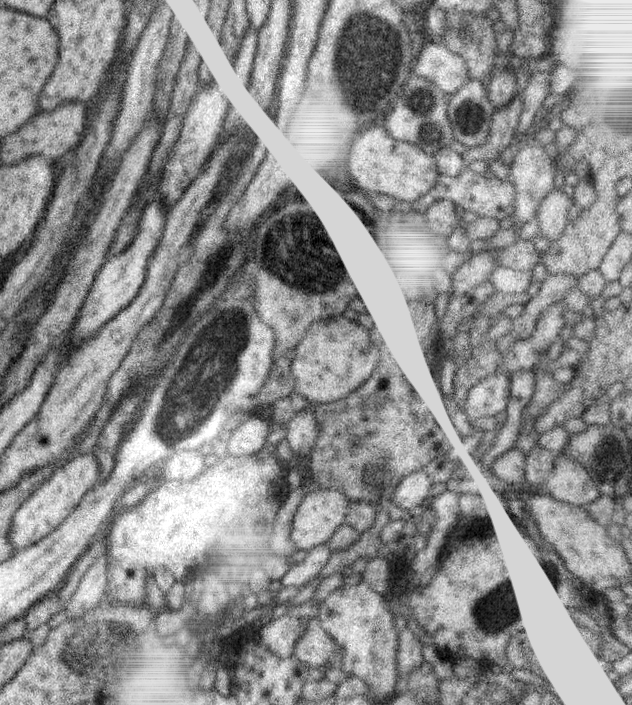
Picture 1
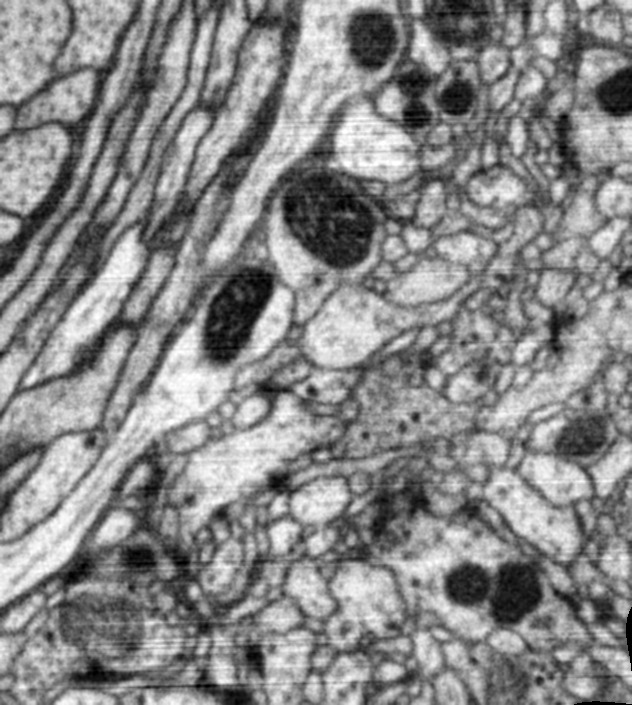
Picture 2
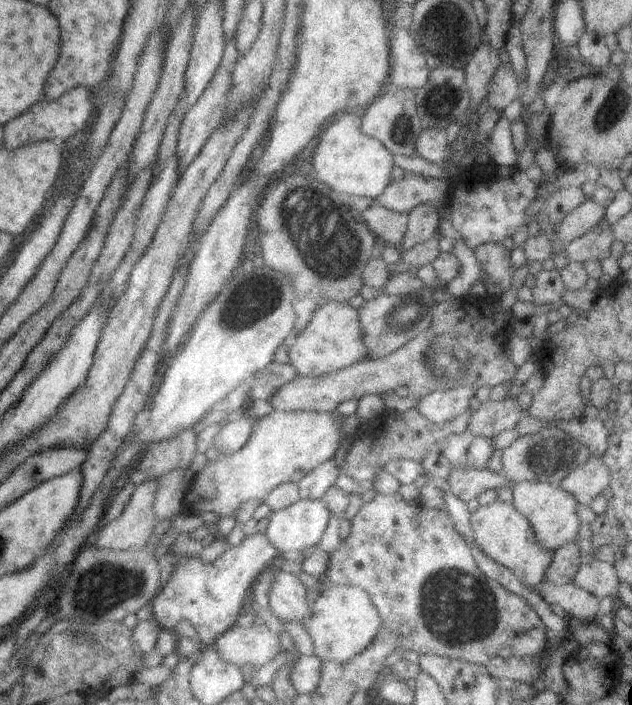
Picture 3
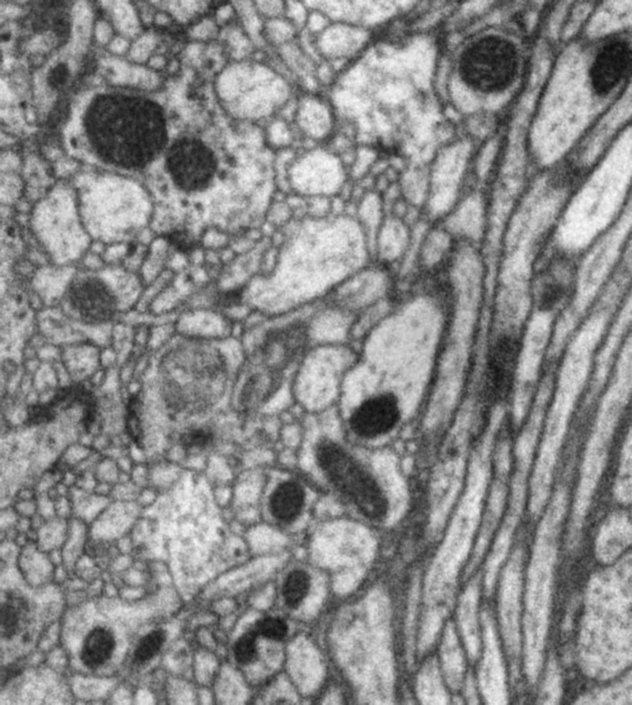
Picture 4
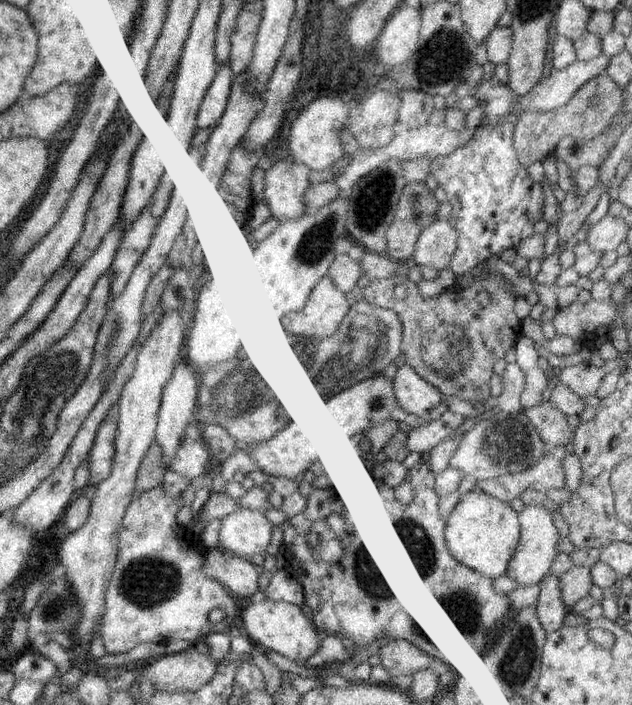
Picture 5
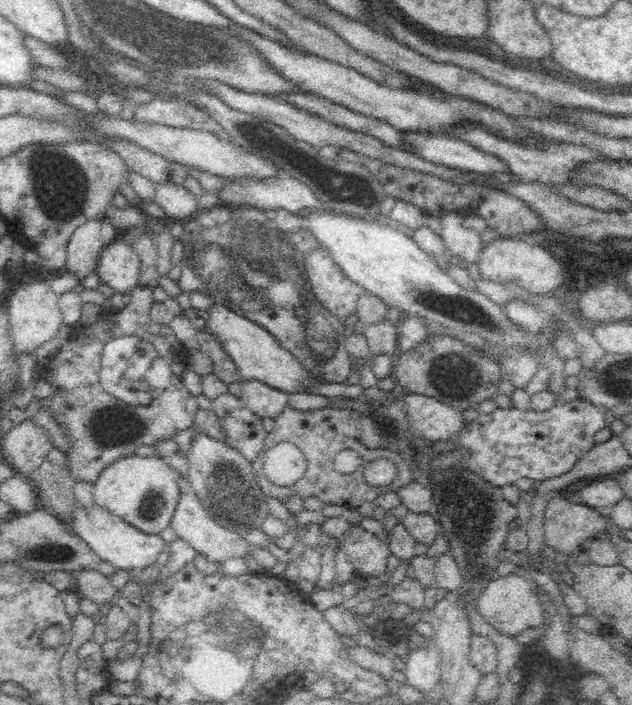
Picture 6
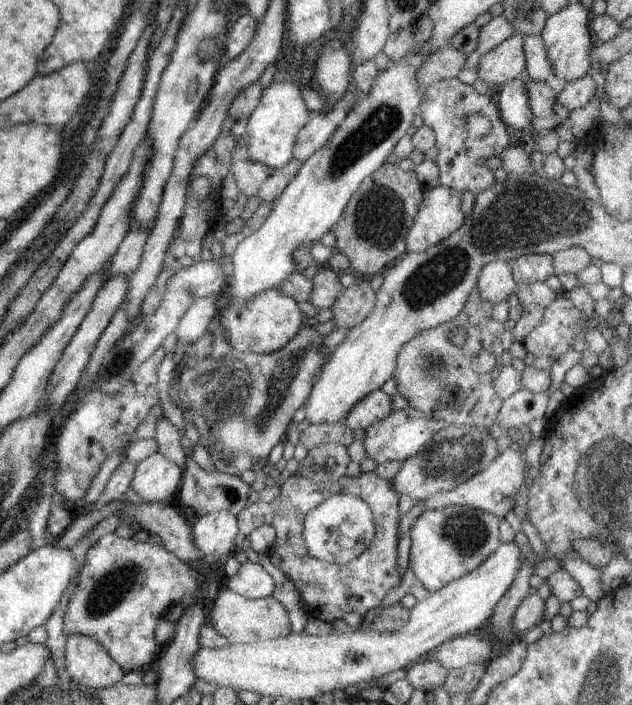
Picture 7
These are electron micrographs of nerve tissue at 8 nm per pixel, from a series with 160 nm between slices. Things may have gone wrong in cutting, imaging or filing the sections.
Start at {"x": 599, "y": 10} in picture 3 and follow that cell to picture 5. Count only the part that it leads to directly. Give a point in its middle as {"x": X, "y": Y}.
{"x": 571, "y": 18}

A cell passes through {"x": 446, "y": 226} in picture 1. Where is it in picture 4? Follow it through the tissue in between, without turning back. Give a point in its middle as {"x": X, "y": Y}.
{"x": 248, "y": 485}

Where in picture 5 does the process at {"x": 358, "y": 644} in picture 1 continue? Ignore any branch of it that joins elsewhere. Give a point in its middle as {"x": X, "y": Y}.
{"x": 279, "y": 626}

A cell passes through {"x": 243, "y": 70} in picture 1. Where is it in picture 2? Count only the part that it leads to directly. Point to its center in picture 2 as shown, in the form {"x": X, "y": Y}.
{"x": 178, "y": 161}

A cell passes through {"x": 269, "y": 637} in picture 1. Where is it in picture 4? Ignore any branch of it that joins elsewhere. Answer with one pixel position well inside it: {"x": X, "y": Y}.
{"x": 342, "y": 39}

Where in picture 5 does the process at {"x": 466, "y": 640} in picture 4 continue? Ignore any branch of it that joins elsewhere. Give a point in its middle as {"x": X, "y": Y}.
{"x": 209, "y": 114}

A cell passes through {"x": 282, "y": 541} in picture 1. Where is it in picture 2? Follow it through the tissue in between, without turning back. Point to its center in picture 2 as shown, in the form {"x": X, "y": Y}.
{"x": 284, "y": 535}

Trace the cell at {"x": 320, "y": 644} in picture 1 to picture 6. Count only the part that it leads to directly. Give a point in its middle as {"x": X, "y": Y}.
{"x": 84, "y": 246}

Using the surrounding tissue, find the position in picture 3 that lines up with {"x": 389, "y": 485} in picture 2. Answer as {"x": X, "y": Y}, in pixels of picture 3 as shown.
{"x": 386, "y": 504}

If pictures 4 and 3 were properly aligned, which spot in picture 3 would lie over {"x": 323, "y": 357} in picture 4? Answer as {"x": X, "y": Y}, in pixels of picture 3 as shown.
{"x": 310, "y": 347}

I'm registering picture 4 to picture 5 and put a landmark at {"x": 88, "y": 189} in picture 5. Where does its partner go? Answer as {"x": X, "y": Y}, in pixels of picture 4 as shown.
{"x": 566, "y": 470}

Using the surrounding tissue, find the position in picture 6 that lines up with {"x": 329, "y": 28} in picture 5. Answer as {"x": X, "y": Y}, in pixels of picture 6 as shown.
{"x": 623, "y": 281}

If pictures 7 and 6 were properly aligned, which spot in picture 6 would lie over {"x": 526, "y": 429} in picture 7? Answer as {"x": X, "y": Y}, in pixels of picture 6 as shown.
{"x": 260, "y": 540}

